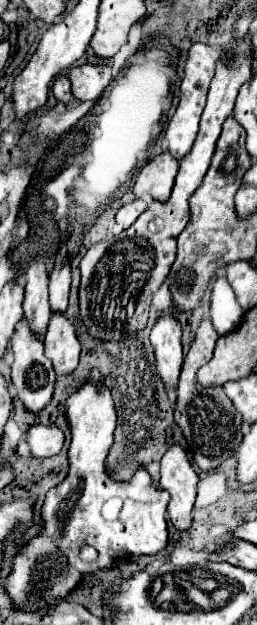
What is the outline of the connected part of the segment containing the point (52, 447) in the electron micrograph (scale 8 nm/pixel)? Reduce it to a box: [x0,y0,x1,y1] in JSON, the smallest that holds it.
[27,425,63,459]

